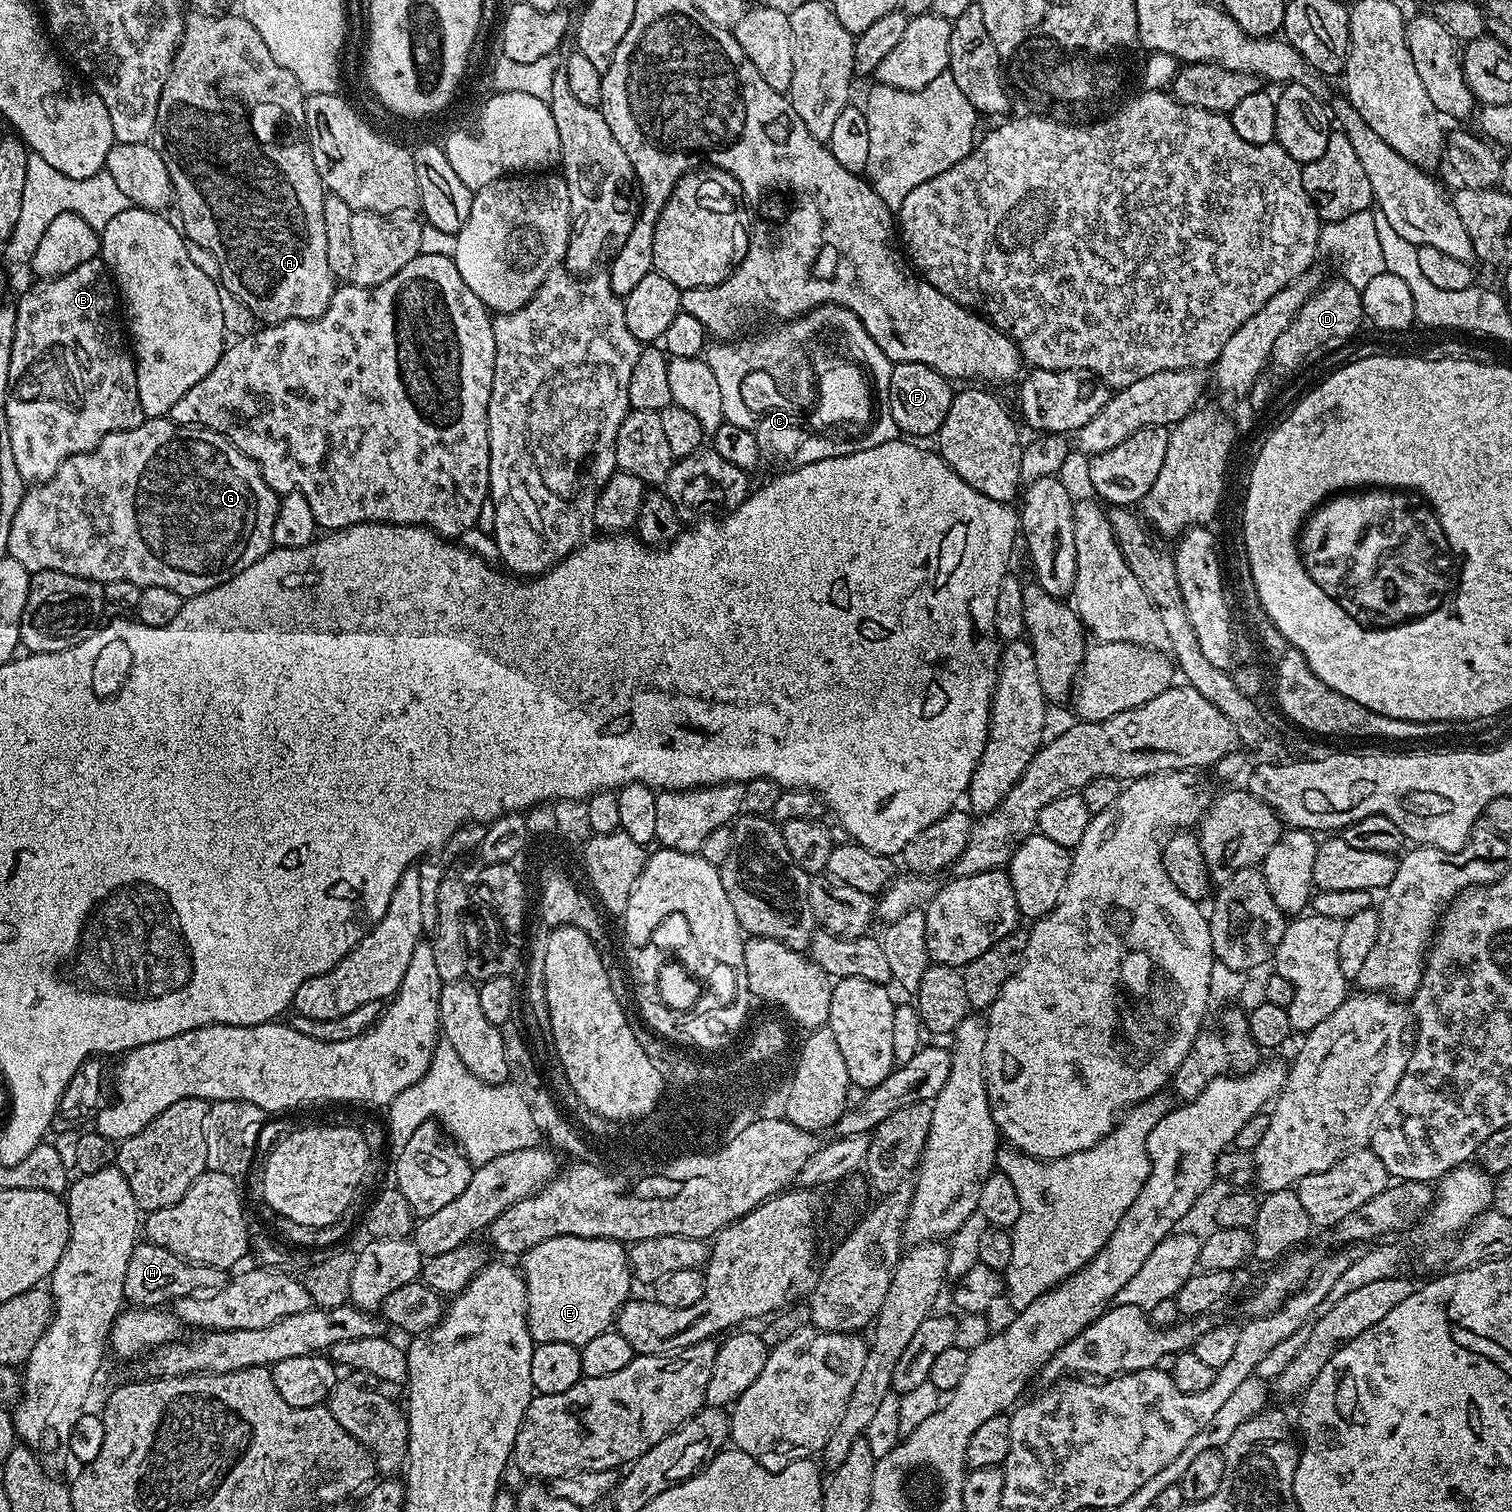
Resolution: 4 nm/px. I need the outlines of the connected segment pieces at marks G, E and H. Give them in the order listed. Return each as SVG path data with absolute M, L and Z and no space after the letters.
M154 416L144 419L130 430L106 434L106 438L102 438L102 442L98 442L94 450L66 458L66 462L58 466L58 470L49 480L29 487L18 506L18 514L14 514L14 522L10 524L7 555L17 560L29 574L54 570L87 580L98 580L103 585L110 582L134 582L141 590L150 586L166 586L166 590L174 590L174 594L187 598L202 594L206 590L214 590L214 586L222 582L230 582L234 574L242 574L246 566L254 566L258 558L272 551L274 518L278 514L279 505L280 496L266 482L255 460L242 454L242 450L235 448L225 436L212 432L209 428L176 424L163 416Z
M550 1238L525 1252L522 1263L528 1295L528 1329L536 1344L566 1342L582 1346L590 1338L598 1338L598 1334L613 1327L620 1307L633 1295L634 1277L628 1254L618 1240Z
M147 1242L137 1243L134 1254L130 1254L130 1266L126 1266L126 1282L124 1283L124 1298L129 1305L154 1308L164 1306L169 1302L175 1302L182 1296L191 1296L197 1290L219 1290L226 1283L226 1272L223 1268L210 1268L197 1266L184 1259L183 1256L175 1256L170 1250L166 1250L157 1244Z

